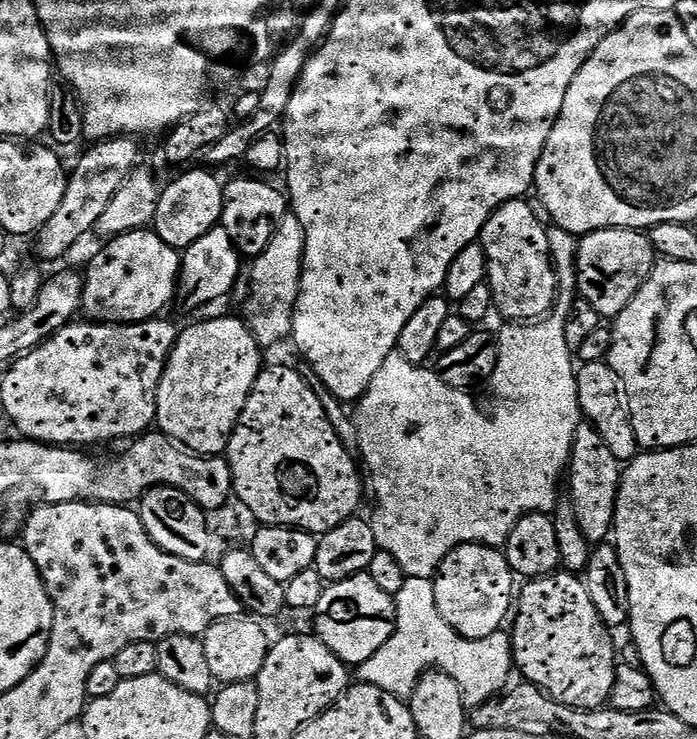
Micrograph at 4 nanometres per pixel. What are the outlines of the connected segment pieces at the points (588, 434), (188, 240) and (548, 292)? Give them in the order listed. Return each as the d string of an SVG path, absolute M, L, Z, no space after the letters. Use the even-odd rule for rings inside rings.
M582 422L574 434L570 475L566 480L566 488L567 491L568 488L572 491L572 512L578 518L589 544L593 546L605 543L613 535L621 475L622 462L614 458L602 434L598 434L598 430L592 424Z
M188 172L180 176L169 188L160 193L160 201L156 207L154 231L170 247L183 250L190 247L202 234L217 227L224 214L224 184L212 172Z
M521 198L503 204L486 222L478 241L484 247L488 259L486 283L493 291L495 311L497 313L500 311L505 316L503 319L508 322L535 322L544 319L555 308L558 295L556 265L552 263L548 228L543 219L540 221L536 217L535 210L527 204L528 202L527 199Z

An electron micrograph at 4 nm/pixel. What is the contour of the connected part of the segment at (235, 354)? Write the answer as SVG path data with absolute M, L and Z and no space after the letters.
M216 316L213 320L200 320L181 331L158 386L155 427L177 444L183 444L199 456L224 456L238 418L252 393L252 387L262 371L261 344L243 319L236 316Z

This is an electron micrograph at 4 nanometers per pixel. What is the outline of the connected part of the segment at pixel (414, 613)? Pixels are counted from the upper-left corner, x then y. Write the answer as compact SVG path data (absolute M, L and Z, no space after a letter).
M405 578L402 590L398 590L394 599L394 634L390 634L386 646L382 646L374 658L358 666L359 683L378 686L378 690L386 690L386 694L408 698L427 672L445 672L454 678L454 682L458 682L464 703L472 710L509 687L508 675L514 672L514 661L512 638L507 631L495 632L481 640L460 636L452 629L450 622L442 618L434 598L434 583L426 578Z

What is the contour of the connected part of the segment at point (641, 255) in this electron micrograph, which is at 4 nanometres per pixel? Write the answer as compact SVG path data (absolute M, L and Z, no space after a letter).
M603 228L579 237L576 249L576 280L579 295L601 318L615 318L648 281L648 275L658 263L658 253L651 239L634 228Z

